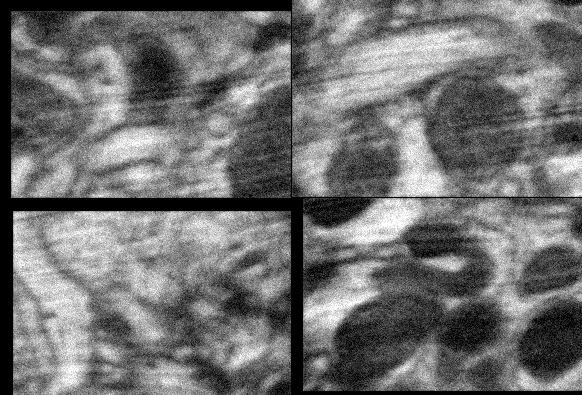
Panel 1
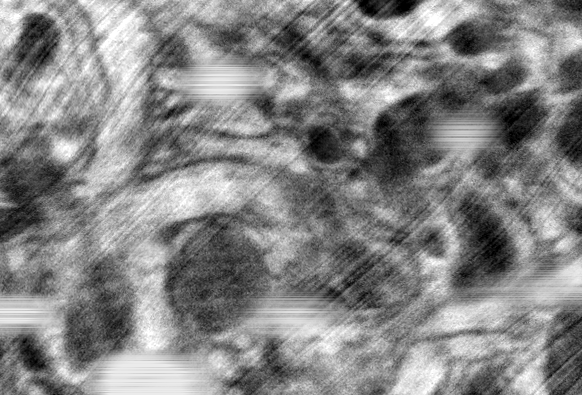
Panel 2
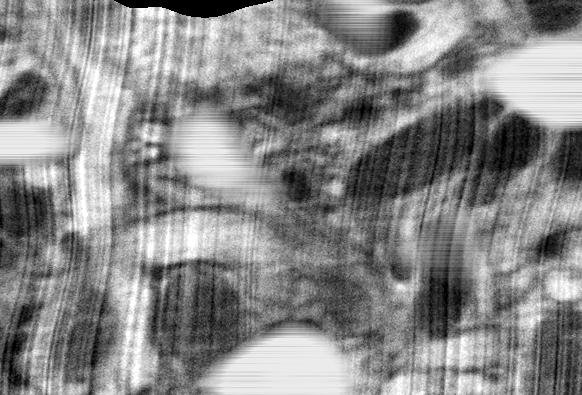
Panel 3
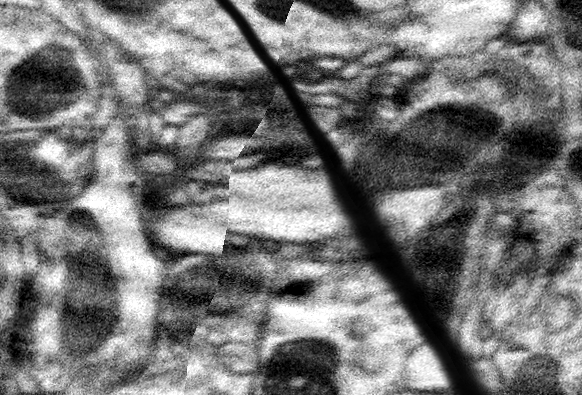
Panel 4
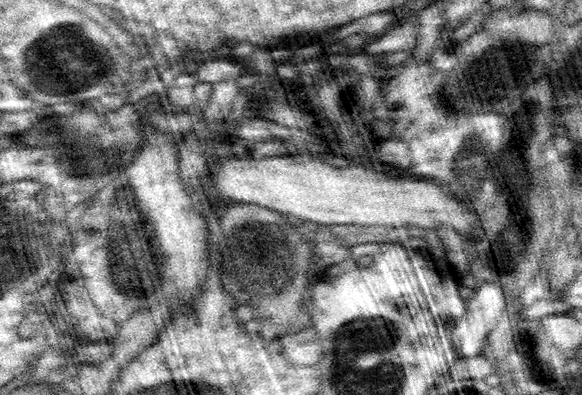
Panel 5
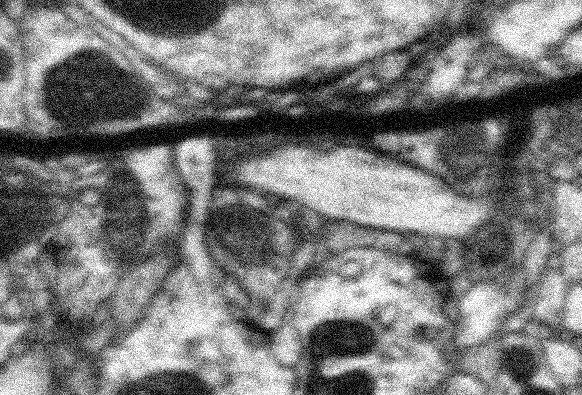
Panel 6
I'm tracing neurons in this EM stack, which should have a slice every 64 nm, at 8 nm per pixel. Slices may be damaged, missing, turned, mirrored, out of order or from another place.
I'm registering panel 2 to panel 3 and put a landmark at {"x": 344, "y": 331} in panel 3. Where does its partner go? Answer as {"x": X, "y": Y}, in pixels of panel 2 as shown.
{"x": 365, "y": 301}

